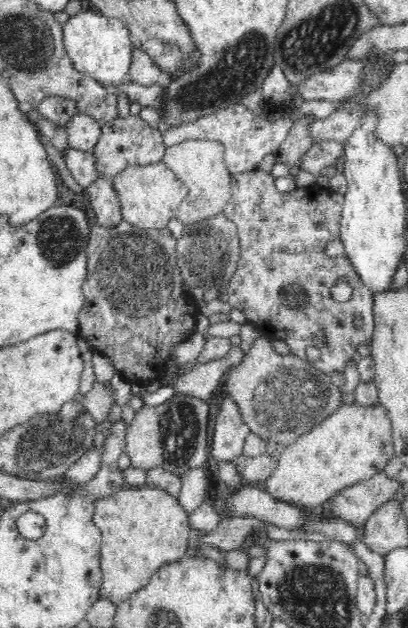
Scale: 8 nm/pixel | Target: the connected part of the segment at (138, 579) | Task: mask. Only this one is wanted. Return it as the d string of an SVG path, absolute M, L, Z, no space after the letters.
M144 482L138 487L126 485L116 494L105 497L97 502L94 522L102 533L102 542L100 544L101 565L103 570L103 580L100 590L100 596L103 599L110 600L118 605L130 594L139 590L149 582L149 578L158 569L161 569L168 563L181 561L191 555L189 549L189 516L179 503L175 496L165 491L164 487L155 486L152 483Z

